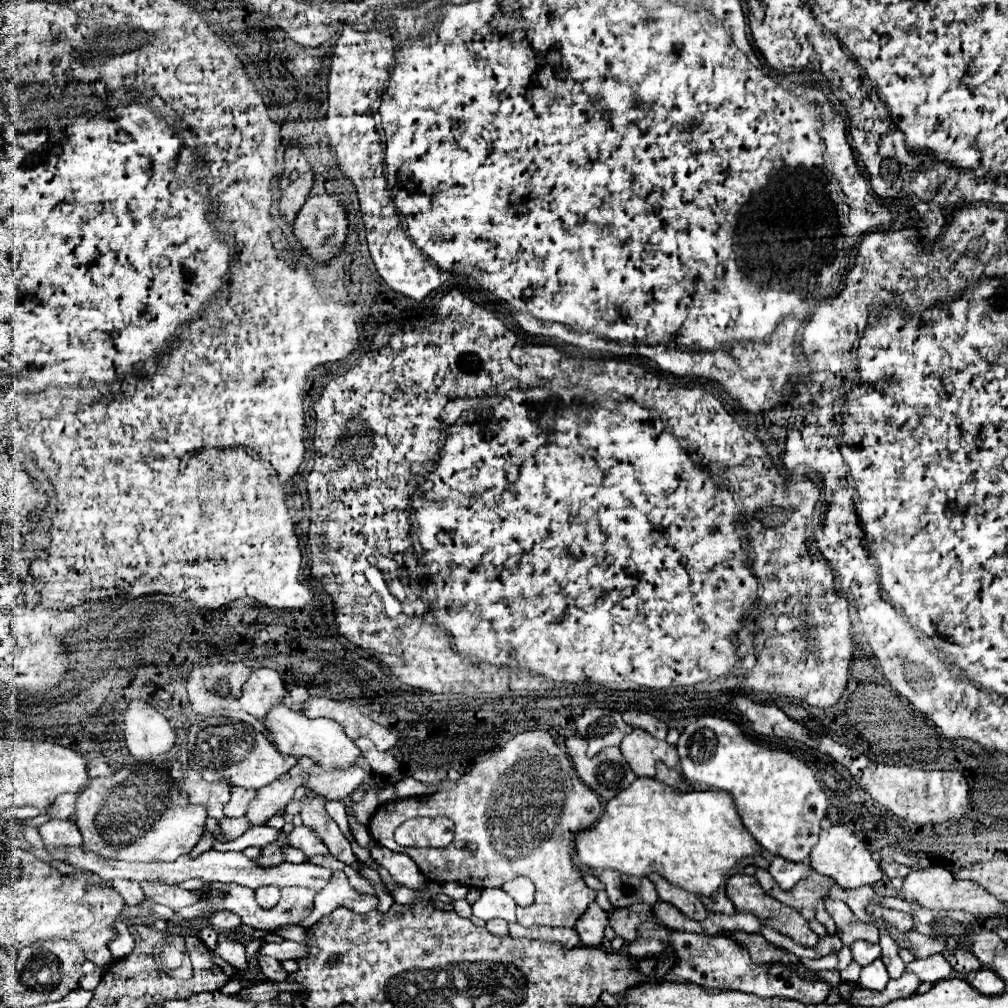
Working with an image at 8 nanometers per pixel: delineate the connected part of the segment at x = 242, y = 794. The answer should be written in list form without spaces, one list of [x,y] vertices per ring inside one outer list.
[[[234,786],[232,788],[232,796],[230,796],[228,804],[224,806],[224,814],[228,818],[240,818],[240,816],[244,816],[244,812],[248,808],[248,802],[252,800],[254,794],[256,794],[256,790],[248,790],[248,788]]]

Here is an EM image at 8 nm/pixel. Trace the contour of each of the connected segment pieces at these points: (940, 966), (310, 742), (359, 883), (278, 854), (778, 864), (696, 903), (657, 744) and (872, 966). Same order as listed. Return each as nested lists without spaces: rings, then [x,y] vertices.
[[[932,954],[928,958],[914,960],[906,968],[912,970],[922,982],[938,982],[938,980],[944,980],[952,974],[952,966],[944,960],[942,954]]]
[[[278,704],[264,718],[264,726],[272,732],[274,744],[278,746],[278,750],[282,754],[286,754],[286,756],[308,756],[316,764],[324,766],[326,770],[346,770],[346,768],[354,766],[360,758],[358,746],[344,734],[344,728],[330,718],[310,720],[302,712],[294,712],[290,708],[286,708],[284,704]]]
[[[345,866],[343,869],[344,873],[349,879],[349,884],[354,888],[359,891],[366,891],[367,893],[376,896],[376,891],[374,890],[373,887],[371,887],[369,881],[361,877],[361,875],[356,872],[355,870],[352,870],[350,866]]]
[[[272,842],[272,844],[266,844],[260,852],[260,856],[254,860],[254,864],[258,868],[274,868],[276,864],[280,864],[284,858],[282,858],[282,842]]]
[[[772,858],[768,872],[776,880],[776,884],[786,890],[786,888],[792,888],[798,880],[806,878],[808,872],[810,872],[810,866],[796,864],[796,862],[788,862],[784,858]]]
[[[652,874],[648,878],[656,886],[656,892],[658,892],[660,900],[676,906],[680,912],[684,912],[684,916],[688,916],[692,920],[704,920],[706,918],[706,908],[704,908],[704,904],[700,902],[700,898],[696,894],[668,884],[668,880],[664,880],[658,874]]]
[[[634,728],[632,734],[628,734],[622,740],[620,750],[636,776],[654,778],[656,776],[656,762],[664,762],[666,766],[674,768],[680,760],[678,752],[672,744],[658,740],[658,738],[650,736],[648,732],[642,732],[640,728]]]
[[[874,960],[874,962],[870,962],[868,966],[862,968],[862,974],[860,974],[860,986],[862,988],[882,990],[888,980],[890,980],[890,976],[888,976],[882,960]]]

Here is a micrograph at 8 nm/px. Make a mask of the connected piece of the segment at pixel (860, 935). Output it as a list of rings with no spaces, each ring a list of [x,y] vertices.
[[[826,898],[826,910],[836,922],[836,936],[850,946],[856,940],[866,940],[872,944],[878,944],[878,928],[874,924],[862,922],[854,916],[854,912],[840,900]]]

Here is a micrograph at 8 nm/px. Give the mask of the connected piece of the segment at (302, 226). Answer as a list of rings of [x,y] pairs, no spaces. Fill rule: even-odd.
[[[324,194],[324,196],[308,198],[306,204],[302,206],[296,222],[294,222],[294,238],[318,262],[328,262],[330,258],[336,258],[340,254],[344,242],[346,242],[346,234],[348,234],[346,214],[344,214],[344,208],[340,206],[336,196]]]

